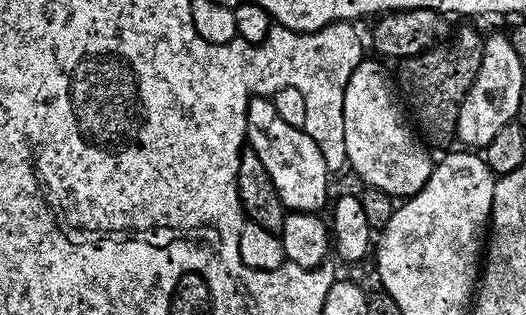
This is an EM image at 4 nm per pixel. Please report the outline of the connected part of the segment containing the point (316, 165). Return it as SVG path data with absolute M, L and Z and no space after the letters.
M252 99L247 107L247 144L275 183L284 209L295 214L322 213L327 204L327 158L304 129L289 126L289 122L277 114L277 106L270 99Z

